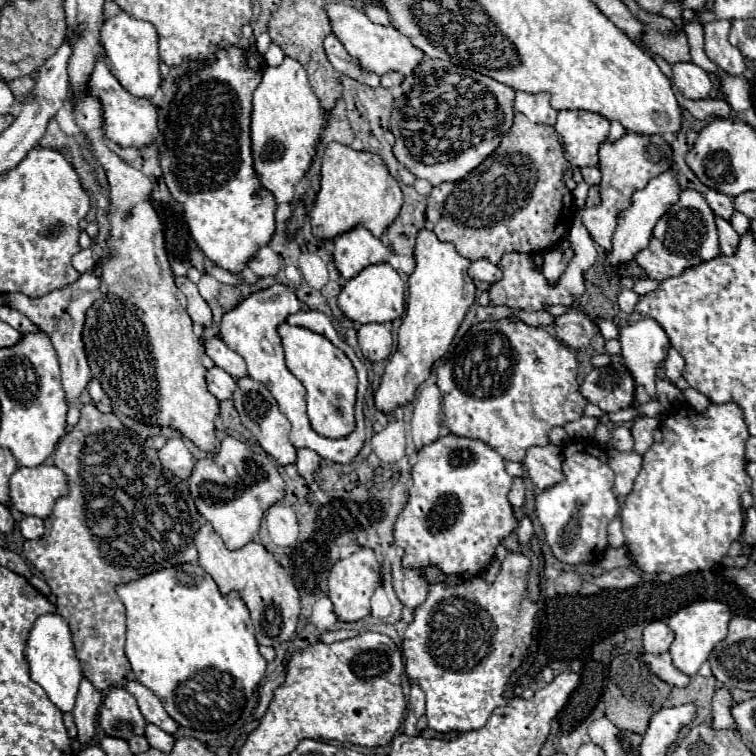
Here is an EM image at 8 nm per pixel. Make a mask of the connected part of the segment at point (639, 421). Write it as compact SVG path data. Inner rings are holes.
M641 415L635 419L631 431L633 431L633 437L635 437L635 451L637 453L645 453L651 445L653 445L653 431L659 429L661 421L655 419L655 417L647 417L647 415Z

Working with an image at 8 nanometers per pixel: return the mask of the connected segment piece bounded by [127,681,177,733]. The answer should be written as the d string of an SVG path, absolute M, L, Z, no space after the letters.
M129 681L129 683L127 683L127 691L137 699L139 709L141 709L143 717L145 717L149 723L161 727L161 729L167 731L167 733L175 733L175 731L177 731L177 723L165 713L161 701L157 699L155 693L151 693L151 689L147 689L145 685L141 685L139 681Z

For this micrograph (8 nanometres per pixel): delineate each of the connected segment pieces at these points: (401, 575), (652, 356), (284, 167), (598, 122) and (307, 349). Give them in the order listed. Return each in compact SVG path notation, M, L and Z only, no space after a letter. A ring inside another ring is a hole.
M397 549L397 561L393 563L393 587L395 587L399 601L403 603L401 619L409 624L413 621L415 609L419 605L423 605L423 601L427 597L429 583L421 577L419 569L403 569L401 555L403 555L403 551Z
M641 319L633 325L627 325L623 329L619 329L619 343L621 343L621 359L627 365L627 369L631 369L631 377L635 377L635 401L633 407L643 405L651 399L655 399L655 379L657 379L657 371L661 361L667 355L669 349L669 339L665 335L665 331L659 327L657 321L653 319Z
M285 57L279 67L263 71L263 79L253 93L251 141L255 171L261 177L261 185L275 195L277 203L291 203L295 199L295 185L309 171L325 125L327 111L321 107L297 59Z
M559 111L555 131L563 143L565 159L575 167L597 167L599 143L607 139L609 121L589 111Z
M281 323L277 333L285 349L287 369L307 389L307 415L309 415L311 427L319 435L329 439L339 439L349 435L355 429L353 407L355 407L355 393L357 393L357 375L347 355L335 345L331 345L327 337L319 333L311 333L311 329Z

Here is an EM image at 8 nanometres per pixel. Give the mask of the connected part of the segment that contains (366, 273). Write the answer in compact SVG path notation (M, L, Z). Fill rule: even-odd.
M375 263L365 267L359 275L345 283L343 291L339 293L339 307L345 315L349 315L355 323L387 323L395 321L405 311L405 285L399 273L389 263Z

